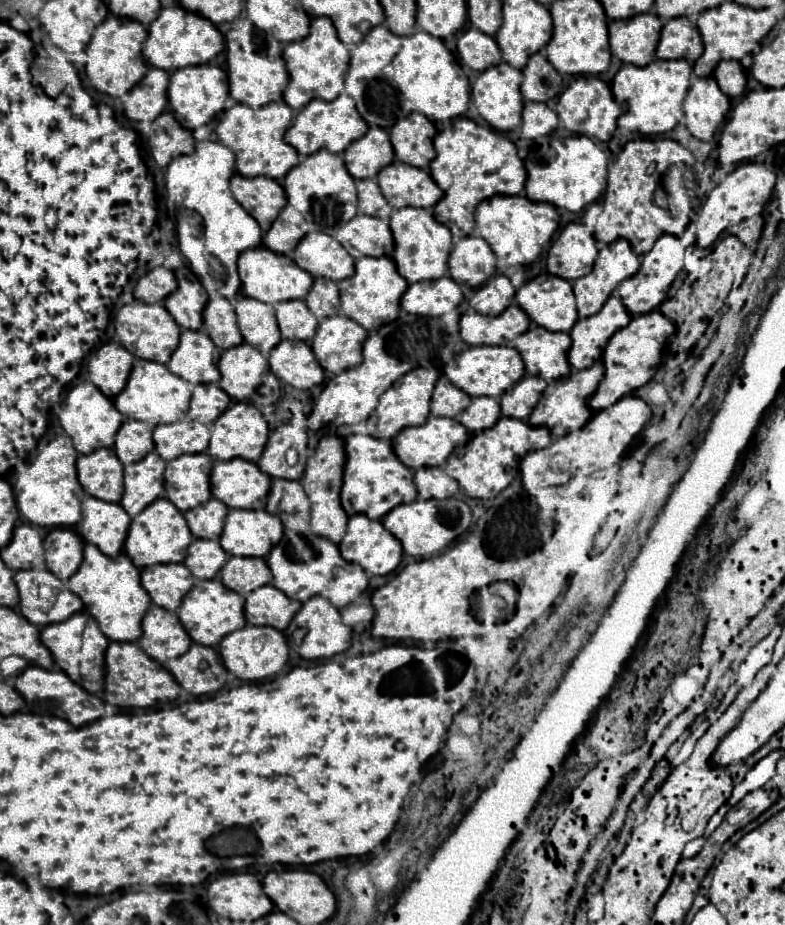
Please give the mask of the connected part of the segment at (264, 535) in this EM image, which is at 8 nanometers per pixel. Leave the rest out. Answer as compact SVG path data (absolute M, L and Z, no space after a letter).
M263 508L227 512L223 530L217 538L225 554L237 556L265 556L271 544L281 538L281 522Z

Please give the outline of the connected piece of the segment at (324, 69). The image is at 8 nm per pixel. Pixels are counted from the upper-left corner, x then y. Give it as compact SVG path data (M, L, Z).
M323 16L313 18L311 26L309 26L309 34L301 40L283 44L281 56L285 60L287 74L289 74L287 86L283 88L283 94L281 94L281 100L289 108L299 110L315 94L321 100L333 100L337 94L343 92L343 76L345 76L345 68L349 62L349 50L343 42L339 42L329 18L323 18Z

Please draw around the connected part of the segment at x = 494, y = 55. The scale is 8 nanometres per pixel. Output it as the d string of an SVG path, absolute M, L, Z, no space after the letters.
M475 28L461 32L461 36L457 38L457 50L459 50L461 60L471 70L483 70L501 60L501 54L493 36L483 34Z

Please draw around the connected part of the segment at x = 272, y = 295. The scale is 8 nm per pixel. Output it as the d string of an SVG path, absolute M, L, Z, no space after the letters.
M263 244L243 250L243 254L239 256L237 268L239 268L239 280L241 280L239 294L267 304L277 304L289 298L303 298L313 282L313 276L301 270L299 266L295 266L289 254L275 254L275 250L267 250L267 246Z

